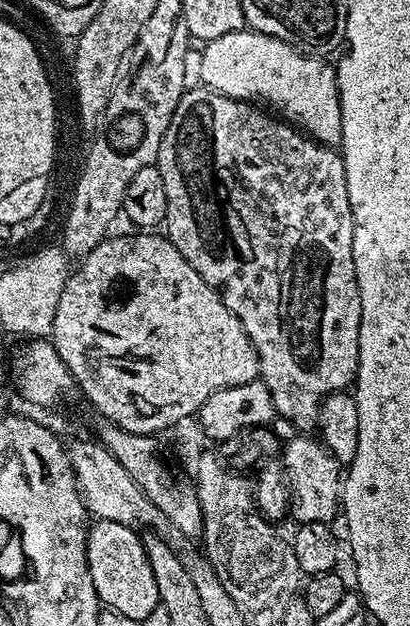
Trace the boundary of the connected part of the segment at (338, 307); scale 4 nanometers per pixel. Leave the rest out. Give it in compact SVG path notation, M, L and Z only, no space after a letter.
M202 87L200 89L185 90L185 93L179 99L179 103L175 107L175 111L171 115L171 123L163 135L163 143L159 147L155 162L159 175L163 175L163 187L167 191L167 215L165 216L163 233L164 236L169 238L169 242L179 251L179 255L183 255L183 259L187 259L187 263L191 263L191 267L195 267L195 271L199 271L199 275L202 279L204 279L212 289L217 290L217 294L223 299L227 311L231 311L231 315L235 315L235 319L239 319L243 331L247 331L247 335L251 339L251 343L255 347L257 358L259 359L259 379L265 384L267 391L271 391L274 414L276 414L278 418L282 417L283 420L290 421L290 423L297 428L294 430L313 431L317 429L317 416L319 415L321 401L332 393L340 393L348 390L357 380L357 368L359 367L361 296L359 295L359 287L357 286L355 259L353 258L353 212L351 211L351 199L347 195L347 171L345 170L345 164L343 163L340 152L338 152L336 148L323 145L320 141L313 140L312 137L302 133L300 129L290 125L288 121L278 119L272 112L266 111L264 108L261 108L262 110L256 109L255 106L256 104L248 101L236 101L233 97L216 93L213 89Z

